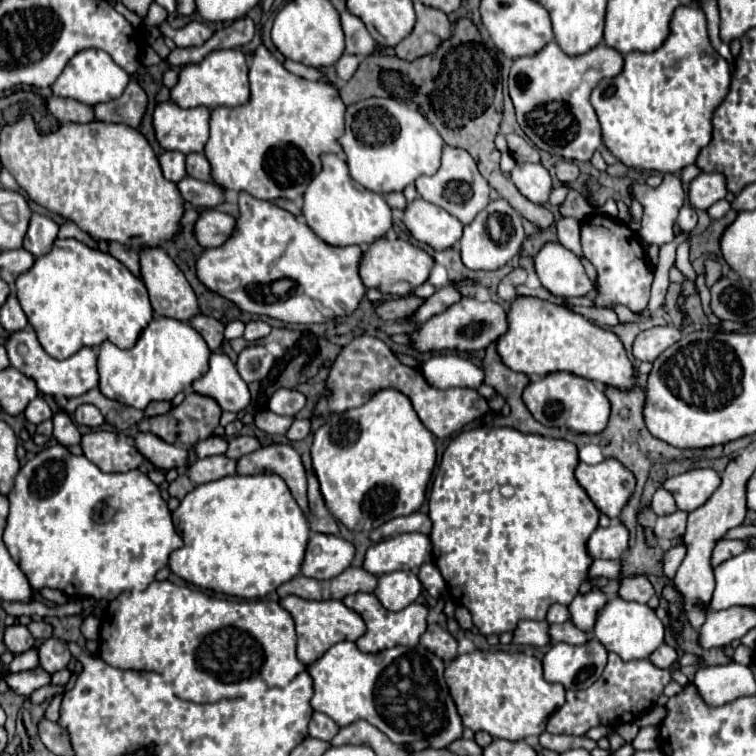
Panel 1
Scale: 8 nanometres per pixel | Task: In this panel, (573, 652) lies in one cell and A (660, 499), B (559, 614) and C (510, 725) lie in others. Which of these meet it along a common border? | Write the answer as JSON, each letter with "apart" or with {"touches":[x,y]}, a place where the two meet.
{"A":"apart","B":"apart","C":{"touches":[551,681]}}

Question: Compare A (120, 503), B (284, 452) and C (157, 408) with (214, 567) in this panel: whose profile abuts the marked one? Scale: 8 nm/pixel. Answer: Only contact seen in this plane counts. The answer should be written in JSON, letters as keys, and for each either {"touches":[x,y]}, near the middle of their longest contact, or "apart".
{"A":{"touches":[176,548]},"B":{"touches":[283,480]},"C":"apart"}

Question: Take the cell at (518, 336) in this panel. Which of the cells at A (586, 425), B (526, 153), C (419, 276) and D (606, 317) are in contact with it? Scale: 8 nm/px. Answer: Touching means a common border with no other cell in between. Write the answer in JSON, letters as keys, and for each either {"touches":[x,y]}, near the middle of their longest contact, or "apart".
{"A":{"touches":[573,374]},"B":"apart","C":"apart","D":{"touches":[588,318]}}

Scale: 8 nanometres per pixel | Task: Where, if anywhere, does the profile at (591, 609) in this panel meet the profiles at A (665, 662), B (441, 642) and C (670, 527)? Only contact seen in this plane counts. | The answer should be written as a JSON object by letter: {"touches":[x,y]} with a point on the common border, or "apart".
{"A":"apart","B":"apart","C":"apart"}

